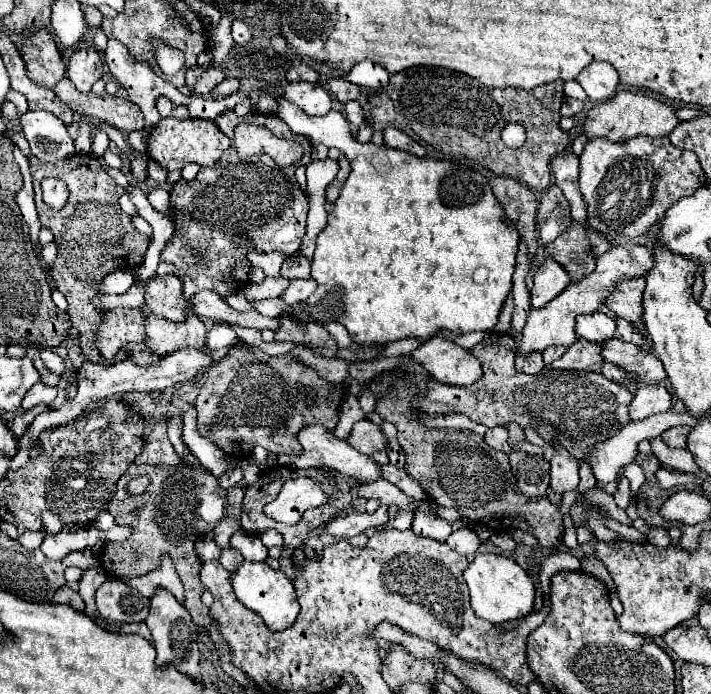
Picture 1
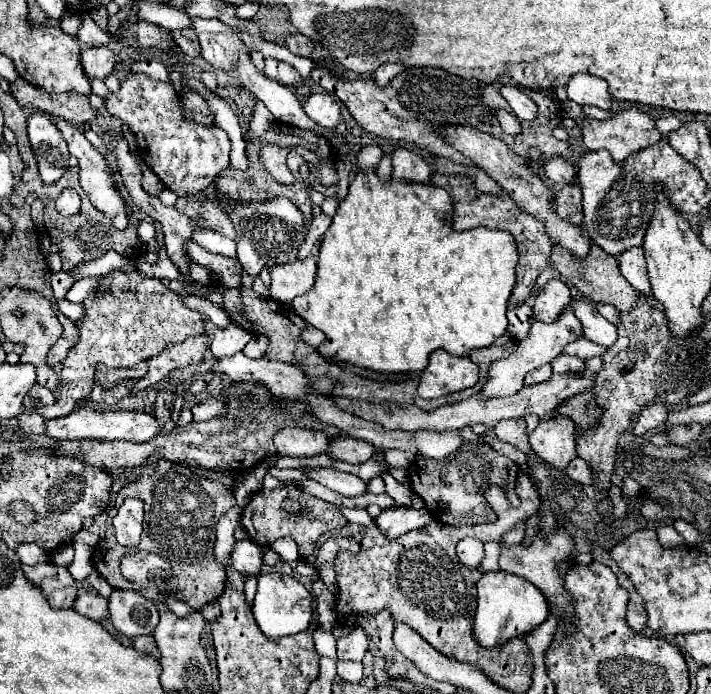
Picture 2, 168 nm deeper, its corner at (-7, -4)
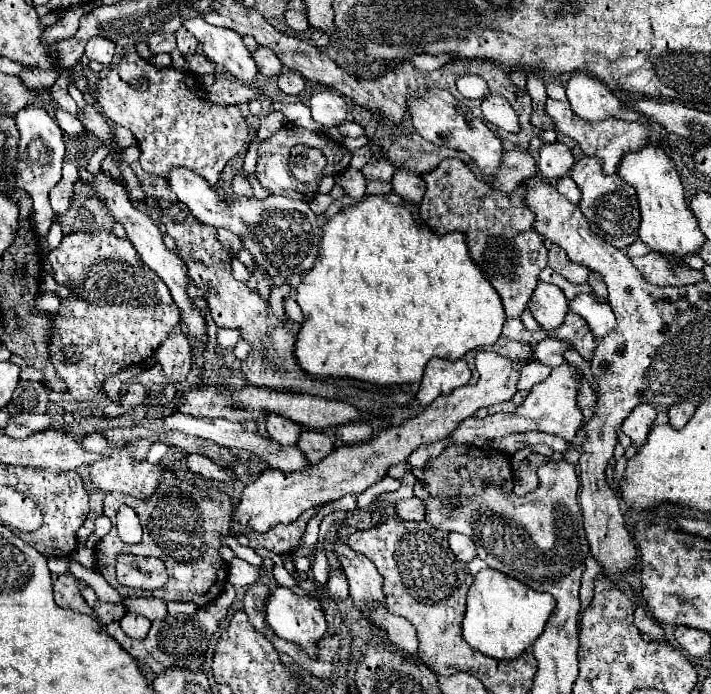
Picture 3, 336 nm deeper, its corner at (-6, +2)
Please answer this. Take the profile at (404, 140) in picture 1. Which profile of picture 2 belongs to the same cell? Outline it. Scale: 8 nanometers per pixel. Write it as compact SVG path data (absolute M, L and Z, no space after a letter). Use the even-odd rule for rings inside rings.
M398 148L392 154L392 178L394 180L428 184L430 174L432 174L430 164L424 162L418 154L414 154L414 152L406 150L406 148Z

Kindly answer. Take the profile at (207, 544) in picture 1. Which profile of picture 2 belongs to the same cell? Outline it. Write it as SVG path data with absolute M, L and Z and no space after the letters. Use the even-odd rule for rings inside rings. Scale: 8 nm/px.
M242 540L232 552L232 566L242 576L258 574L262 568L262 548L252 540Z

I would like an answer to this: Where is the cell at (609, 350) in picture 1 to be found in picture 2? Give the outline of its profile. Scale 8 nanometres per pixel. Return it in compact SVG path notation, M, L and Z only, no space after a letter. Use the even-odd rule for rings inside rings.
M580 338L580 340L572 340L570 344L564 346L562 354L568 354L568 356L578 356L582 360L588 360L592 356L602 356L606 352L606 348L600 348L600 344L592 344L588 342L586 338Z

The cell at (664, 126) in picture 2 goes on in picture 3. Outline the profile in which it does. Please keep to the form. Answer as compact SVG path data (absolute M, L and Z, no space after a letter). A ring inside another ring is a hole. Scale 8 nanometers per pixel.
M577 72L567 82L567 100L575 114L583 120L605 120L605 118L623 118L623 120L641 120L639 112L625 112L621 102L613 92L595 76Z

